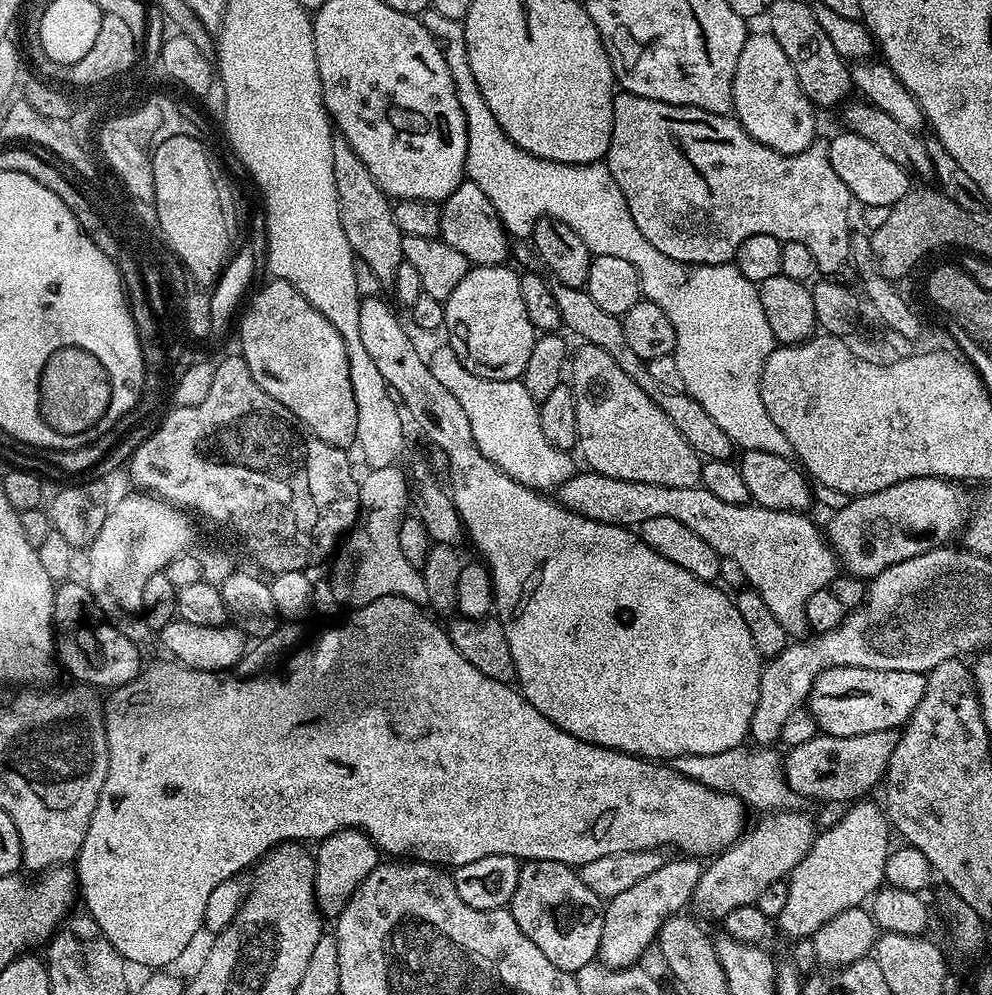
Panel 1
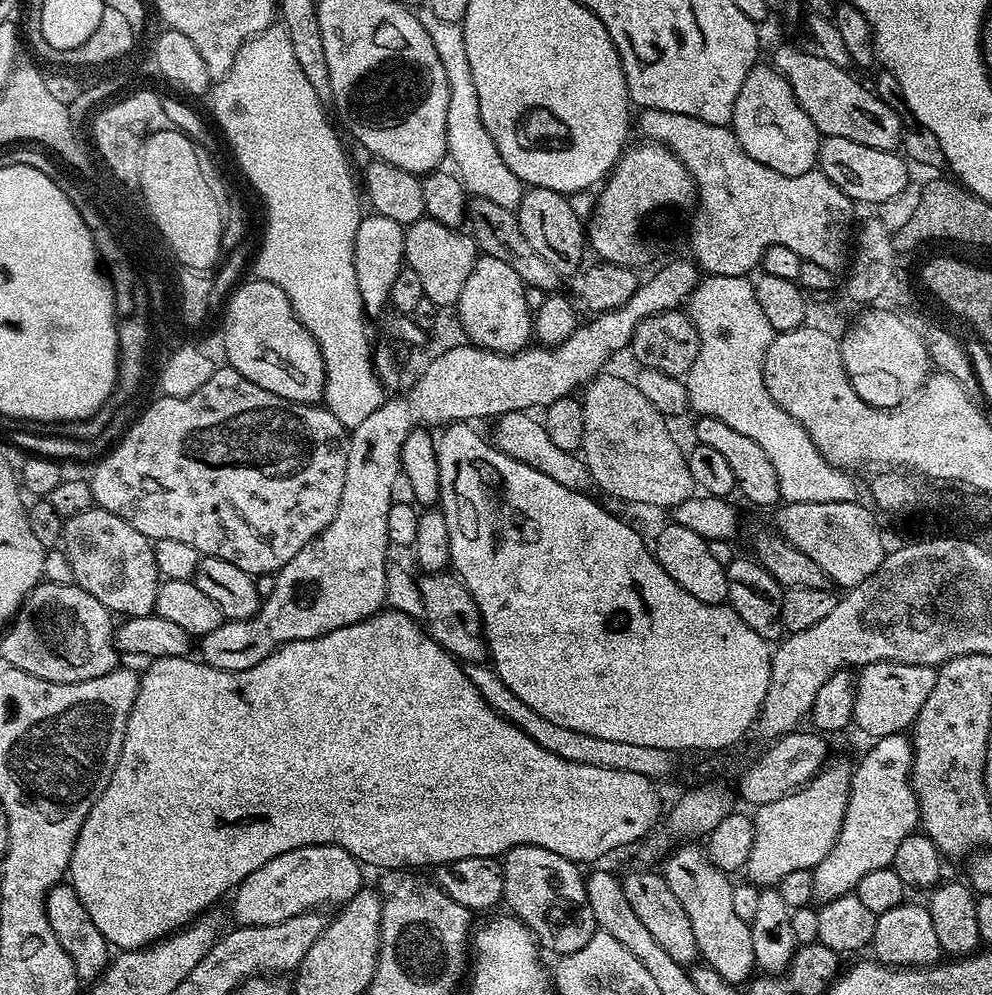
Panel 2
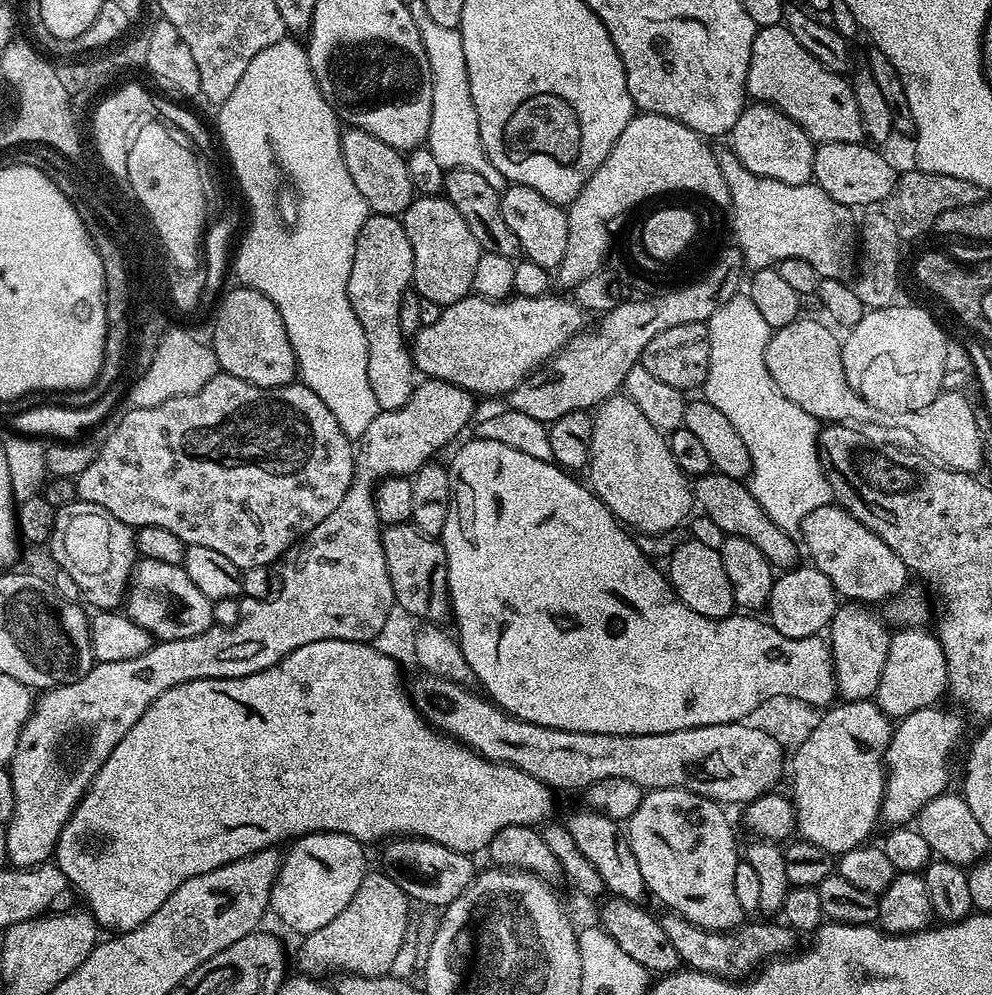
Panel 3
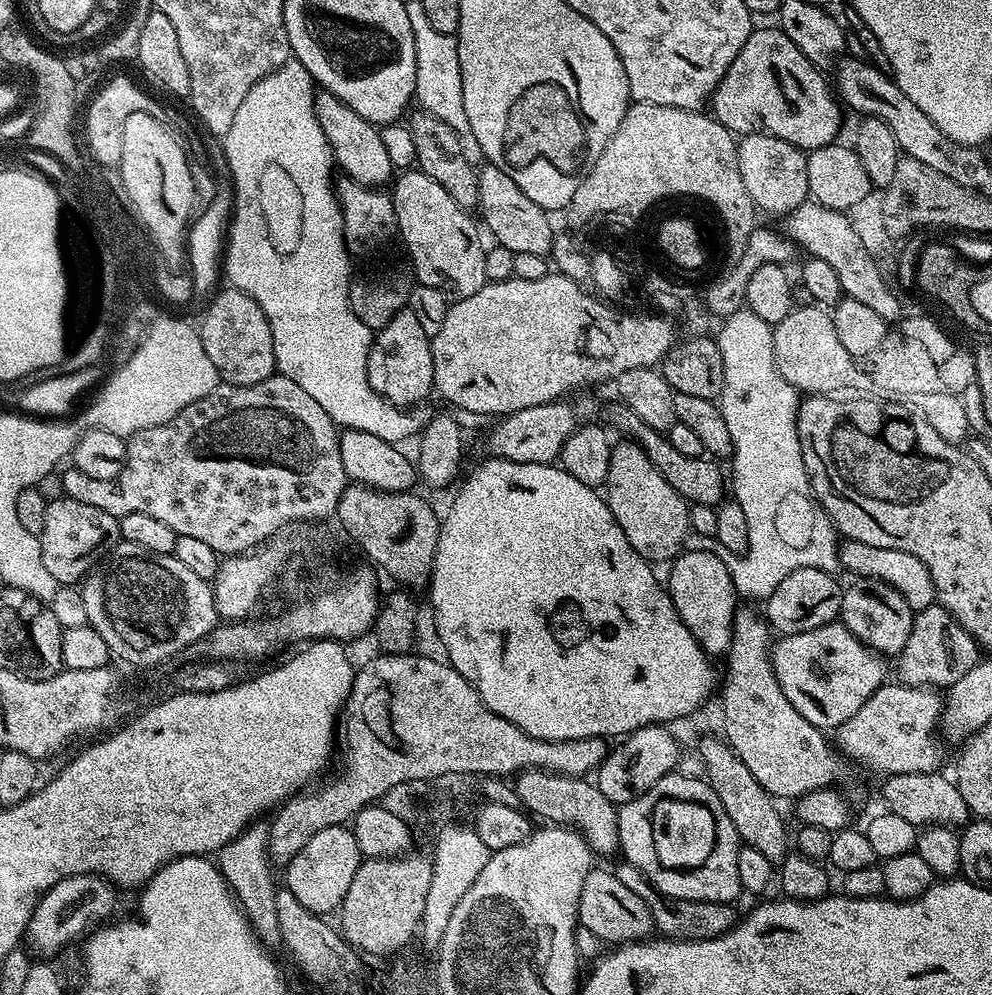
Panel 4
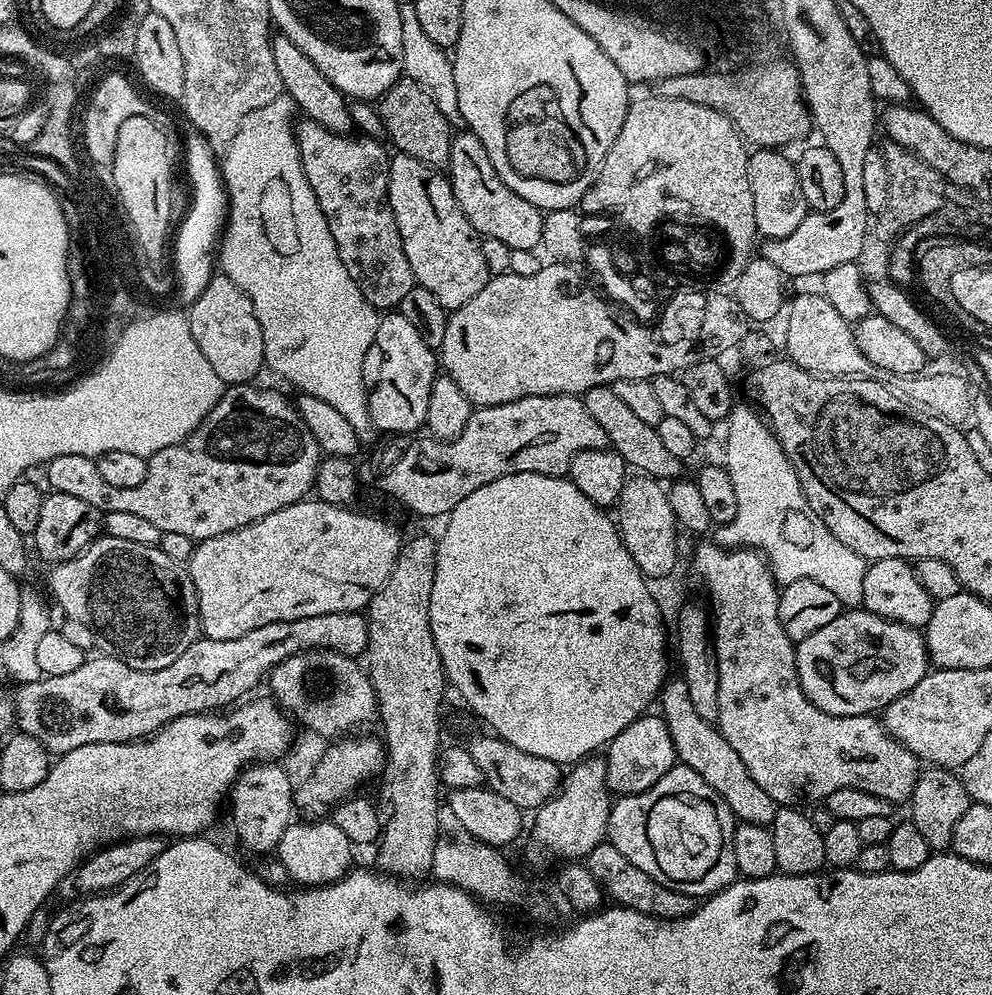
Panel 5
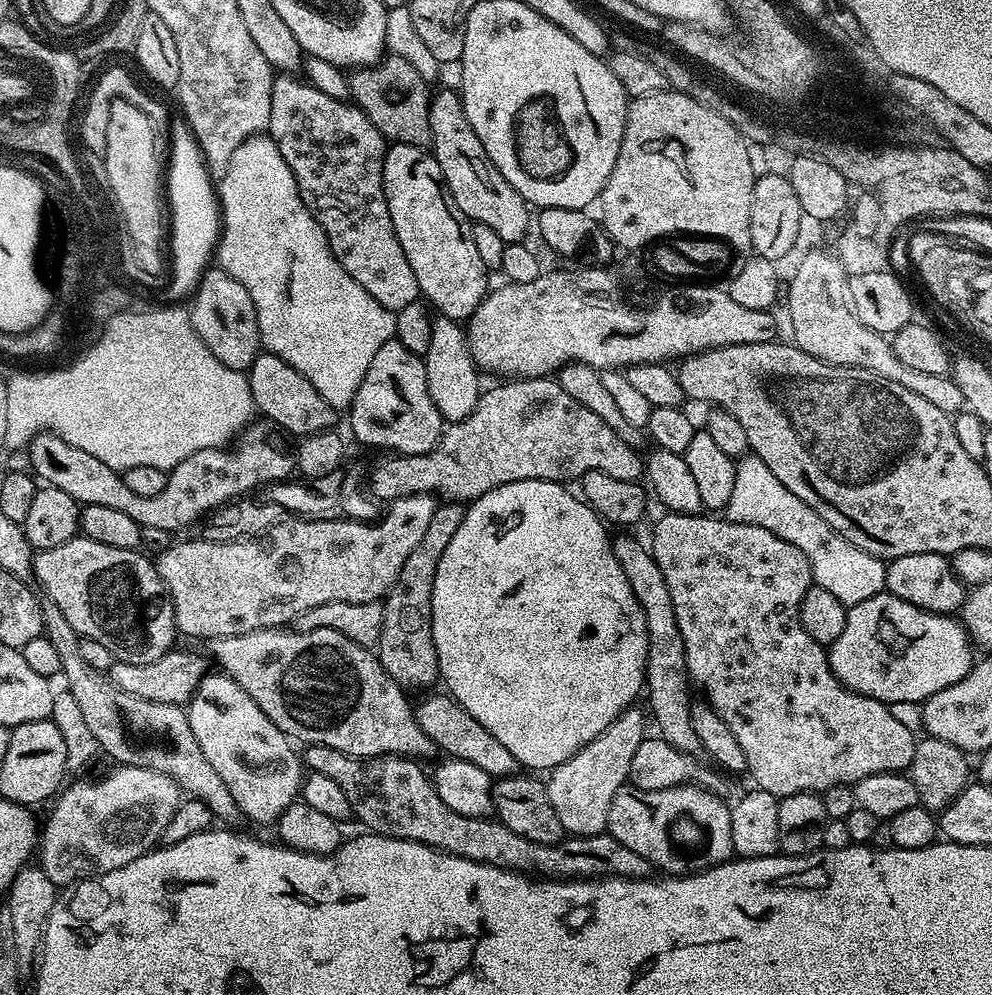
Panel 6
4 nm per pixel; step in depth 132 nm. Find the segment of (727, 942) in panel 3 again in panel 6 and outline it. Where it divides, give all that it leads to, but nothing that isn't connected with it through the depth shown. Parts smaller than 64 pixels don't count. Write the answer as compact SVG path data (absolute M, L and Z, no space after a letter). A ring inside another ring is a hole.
M309 744L303 750L303 767L308 772L326 774L326 778L331 778L345 792L353 817L357 821L360 819L368 827L365 829L369 833L413 840L437 848L439 852L449 852L474 862L493 864L536 878L571 880L624 876L628 880L645 879L646 865L642 854L634 854L634 850L622 846L622 842L609 836L607 831L596 836L572 836L561 840L559 844L530 842L530 838L514 834L514 830L495 818L466 818L466 814L450 810L450 806L438 798L429 773L424 773L415 759L398 755L360 759L320 744Z

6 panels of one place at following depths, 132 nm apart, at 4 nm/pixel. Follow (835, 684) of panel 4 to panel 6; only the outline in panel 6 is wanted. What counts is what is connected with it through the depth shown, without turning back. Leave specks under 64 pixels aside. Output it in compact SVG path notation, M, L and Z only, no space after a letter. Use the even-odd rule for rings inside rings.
M887 590L879 592L866 602L858 602L848 608L846 626L833 644L827 645L830 670L851 692L869 696L890 705L896 702L920 704L929 700L938 690L954 686L971 670L974 663L974 645L959 619L948 614L927 612Z

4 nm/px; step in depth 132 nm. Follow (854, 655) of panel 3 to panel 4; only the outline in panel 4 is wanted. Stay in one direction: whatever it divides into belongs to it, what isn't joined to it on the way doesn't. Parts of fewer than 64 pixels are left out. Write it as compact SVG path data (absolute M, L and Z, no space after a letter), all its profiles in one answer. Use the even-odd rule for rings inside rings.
M856 578L851 582L852 585L844 588L839 623L845 624L850 634L867 644L872 651L888 658L899 657L902 646L906 646L906 638L910 638L914 615L906 598L886 582L863 578Z

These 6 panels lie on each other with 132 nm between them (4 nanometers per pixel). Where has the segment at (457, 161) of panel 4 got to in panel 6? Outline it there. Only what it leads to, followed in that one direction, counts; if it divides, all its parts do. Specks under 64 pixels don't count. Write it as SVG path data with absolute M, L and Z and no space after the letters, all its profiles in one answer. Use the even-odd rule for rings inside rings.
M391 54L385 55L377 64L371 64L368 68L355 69L348 76L351 103L363 110L366 118L370 118L370 122L374 122L376 129L384 135L385 141L392 144L413 144L419 148L428 148L431 145L430 106L432 96L428 88L430 88L429 81L424 80L422 74L418 74L418 70L414 70L414 66L406 62L406 58L398 58Z

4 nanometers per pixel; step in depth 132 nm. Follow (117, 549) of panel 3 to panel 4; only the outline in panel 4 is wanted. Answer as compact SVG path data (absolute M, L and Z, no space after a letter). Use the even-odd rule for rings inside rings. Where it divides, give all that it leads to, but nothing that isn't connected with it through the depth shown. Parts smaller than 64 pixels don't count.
M62 495L57 500L49 500L46 506L46 519L42 525L40 545L42 563L57 585L72 586L83 581L84 577L119 544L120 522L106 510L86 506L86 502L74 502L74 498Z

